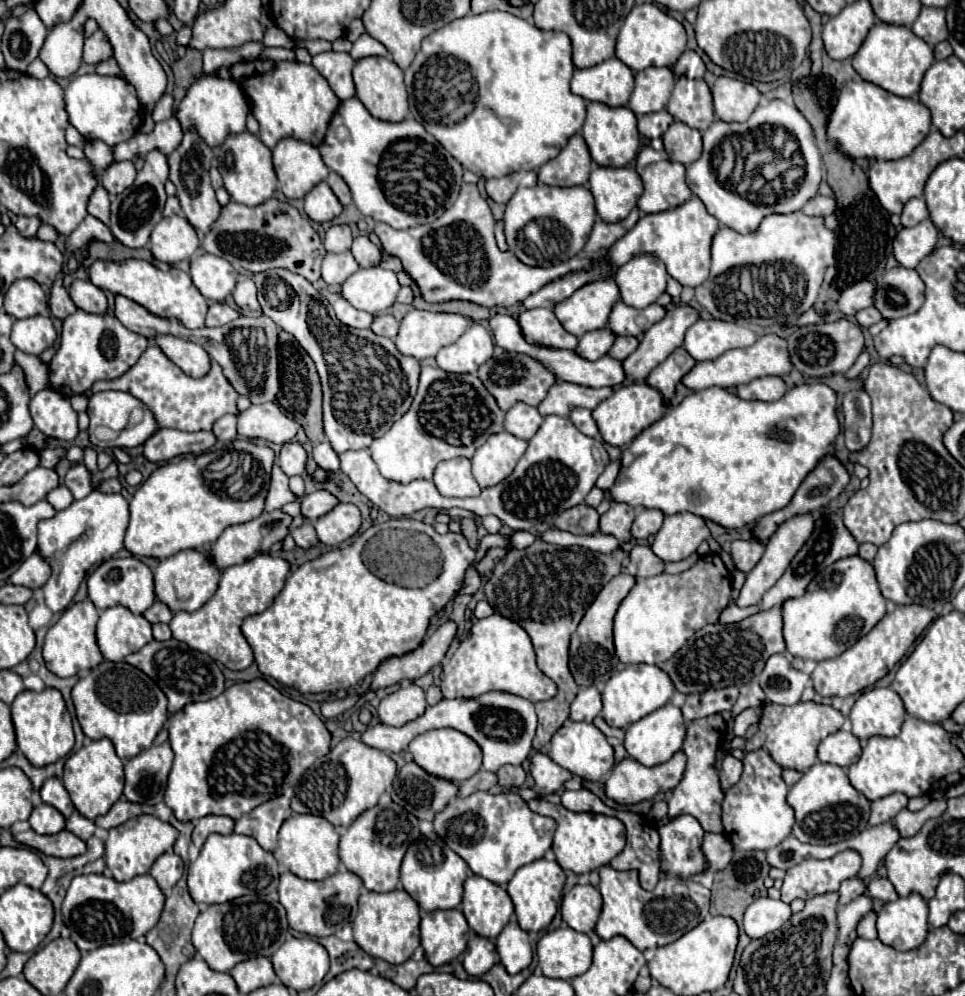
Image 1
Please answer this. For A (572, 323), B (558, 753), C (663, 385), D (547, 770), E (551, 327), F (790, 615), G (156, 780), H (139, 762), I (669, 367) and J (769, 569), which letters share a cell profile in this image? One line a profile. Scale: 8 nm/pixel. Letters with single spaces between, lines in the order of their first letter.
A
B
C I
D
E
F
G H
J

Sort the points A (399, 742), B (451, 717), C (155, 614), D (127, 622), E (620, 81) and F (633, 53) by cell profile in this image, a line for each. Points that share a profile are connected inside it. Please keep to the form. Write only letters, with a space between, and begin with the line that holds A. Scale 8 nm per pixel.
A B
C
D
E
F

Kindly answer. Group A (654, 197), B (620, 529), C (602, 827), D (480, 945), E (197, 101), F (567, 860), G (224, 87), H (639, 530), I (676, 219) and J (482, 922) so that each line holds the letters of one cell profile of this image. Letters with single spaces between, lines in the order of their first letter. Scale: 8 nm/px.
A
B
C F
D
E G
H
I
J

